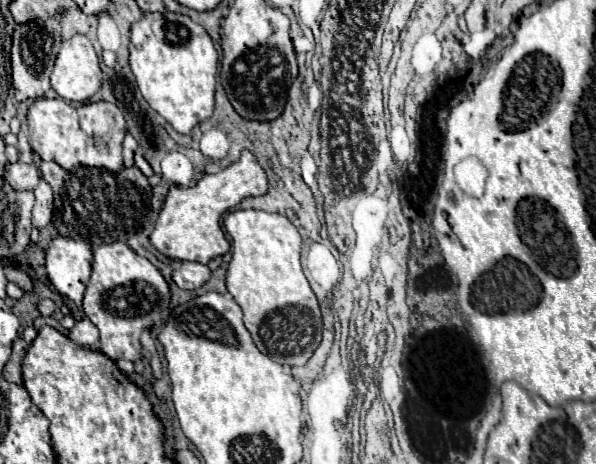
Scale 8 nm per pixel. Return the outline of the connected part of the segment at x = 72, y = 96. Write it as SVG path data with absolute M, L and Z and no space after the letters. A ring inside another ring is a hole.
M82 34L62 42L52 76L56 94L70 102L86 102L102 86L102 70L90 40Z

